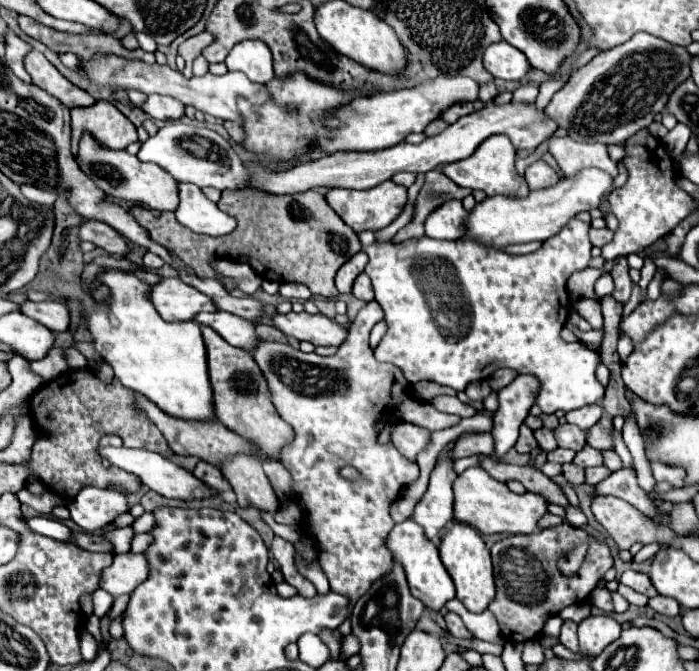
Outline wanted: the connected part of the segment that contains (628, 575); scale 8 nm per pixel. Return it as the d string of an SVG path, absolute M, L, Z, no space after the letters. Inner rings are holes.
M624 571L624 573L622 573L622 577L620 577L620 583L622 583L622 585L632 587L632 589L634 589L634 591L638 591L638 593L644 593L646 597L656 597L656 595L658 595L658 591L654 589L654 585L652 585L650 577L648 577L648 575L644 575L644 573Z

